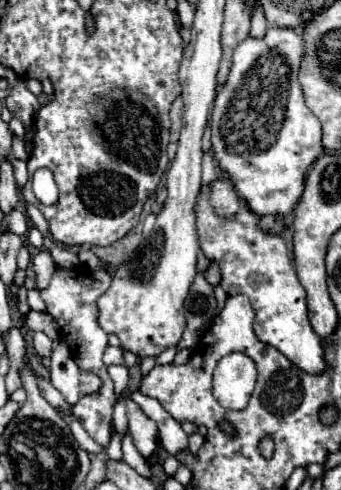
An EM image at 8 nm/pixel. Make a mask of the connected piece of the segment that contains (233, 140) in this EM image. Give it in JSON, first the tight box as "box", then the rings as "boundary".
{"box":[212,26,324,216],"boundary":[[[272,26],[264,38],[246,38],[236,46],[234,60],[226,84],[218,90],[212,108],[212,150],[220,170],[234,180],[236,192],[244,198],[252,212],[286,216],[294,210],[304,190],[304,176],[310,164],[324,154],[320,144],[320,122],[306,106],[302,88],[298,84],[298,68],[302,60],[302,36],[294,28]]]}

